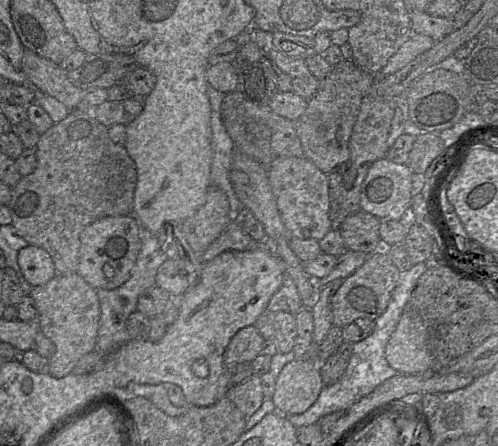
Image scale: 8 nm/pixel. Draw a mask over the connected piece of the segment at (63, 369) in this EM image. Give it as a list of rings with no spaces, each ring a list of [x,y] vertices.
[[[71,272],[57,273],[47,283],[32,287],[29,295],[33,298],[38,311],[40,331],[55,345],[55,352],[48,359],[48,373],[55,378],[64,377],[71,373],[80,358],[93,351],[96,347],[100,319],[100,304],[97,291],[77,272]]]

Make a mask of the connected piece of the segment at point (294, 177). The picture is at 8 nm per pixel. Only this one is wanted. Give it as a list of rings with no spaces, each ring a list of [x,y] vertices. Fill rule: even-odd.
[[[281,156],[266,165],[266,172],[283,224],[291,237],[320,241],[331,229],[328,175],[306,157]]]

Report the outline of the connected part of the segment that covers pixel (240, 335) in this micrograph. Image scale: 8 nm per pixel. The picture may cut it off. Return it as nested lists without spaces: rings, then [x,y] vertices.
[[[254,325],[238,330],[231,338],[223,354],[225,366],[242,362],[251,363],[255,357],[261,354],[264,341]]]

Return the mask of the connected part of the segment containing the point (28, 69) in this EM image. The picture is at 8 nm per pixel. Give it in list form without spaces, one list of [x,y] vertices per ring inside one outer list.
[[[25,49],[22,67],[29,85],[38,92],[56,98],[70,110],[82,107],[84,90],[70,81],[67,70],[62,65]]]

